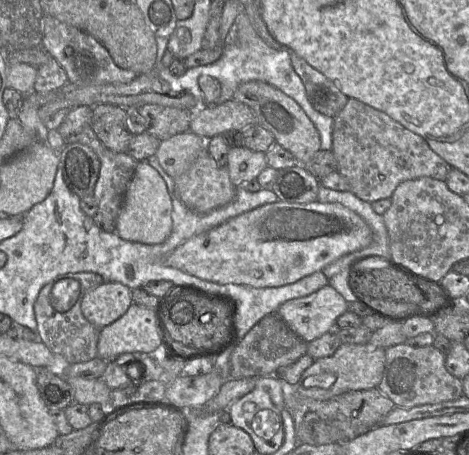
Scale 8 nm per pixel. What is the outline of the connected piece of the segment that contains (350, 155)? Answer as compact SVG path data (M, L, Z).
M353 98L348 99L345 107L334 118L332 152L338 162L338 172L349 183L350 191L367 202L391 198L396 187L403 181L420 177L445 181L452 168L421 136L406 129L386 113Z

